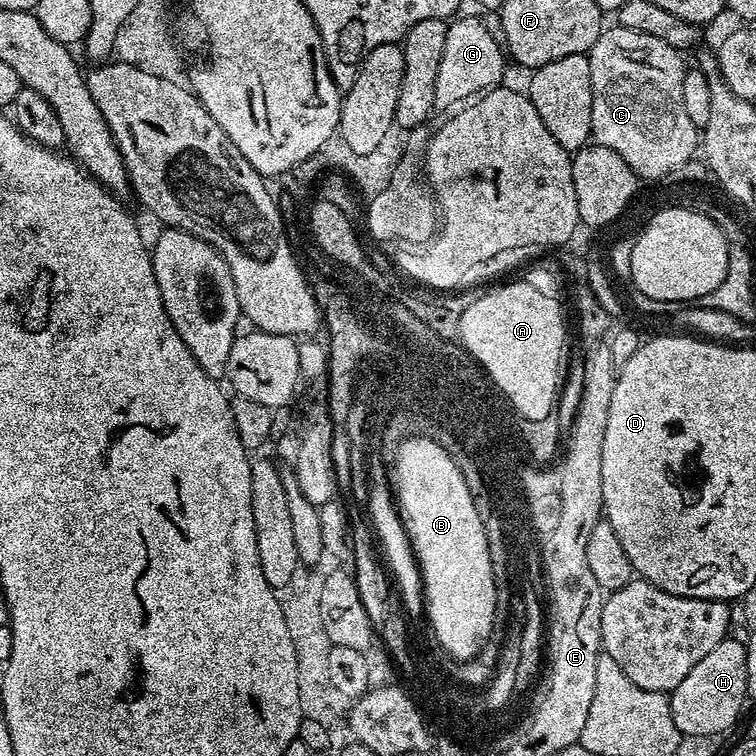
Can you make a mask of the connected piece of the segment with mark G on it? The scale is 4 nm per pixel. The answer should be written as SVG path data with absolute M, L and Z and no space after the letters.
M479 15L463 16L453 19L446 30L446 47L442 50L442 63L438 66L438 83L434 86L436 108L440 110L455 109L503 81L500 79L504 76L505 49L494 42Z

